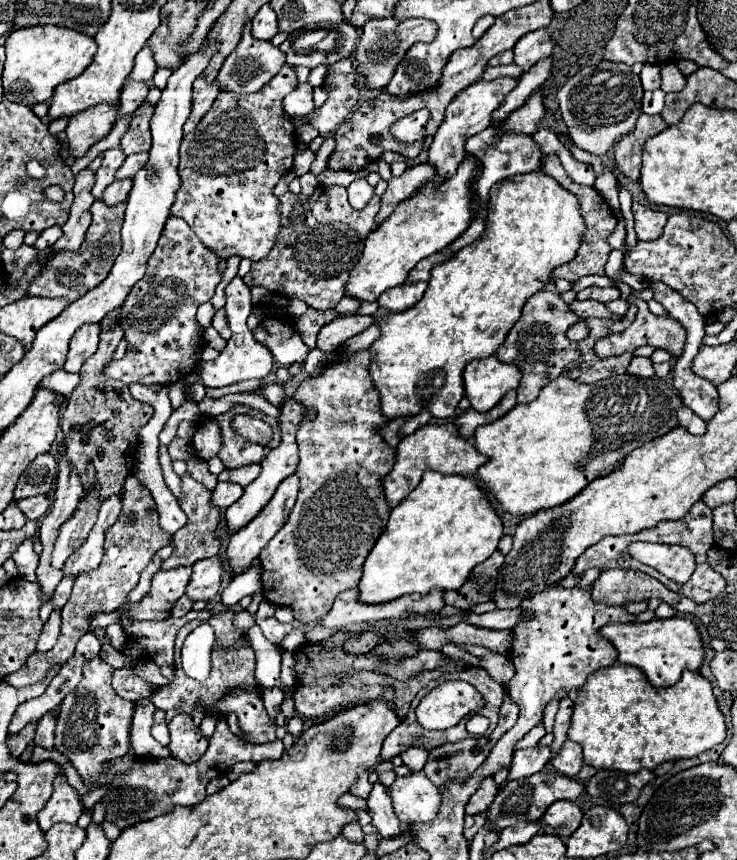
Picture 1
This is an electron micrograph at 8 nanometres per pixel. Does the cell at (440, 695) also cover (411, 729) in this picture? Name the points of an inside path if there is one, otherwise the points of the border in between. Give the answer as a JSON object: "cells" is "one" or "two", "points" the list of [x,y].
{"cells":"two","points":[[424,694],[424,698],[421,698],[421,701],[418,703],[417,709],[415,710],[417,720],[427,730],[447,730],[447,728],[449,728]]}

